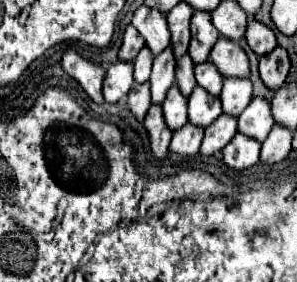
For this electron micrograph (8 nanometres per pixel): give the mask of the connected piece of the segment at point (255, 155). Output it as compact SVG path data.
M237 133L223 149L223 163L231 169L247 169L259 161L261 143L257 139L247 139L247 135Z

